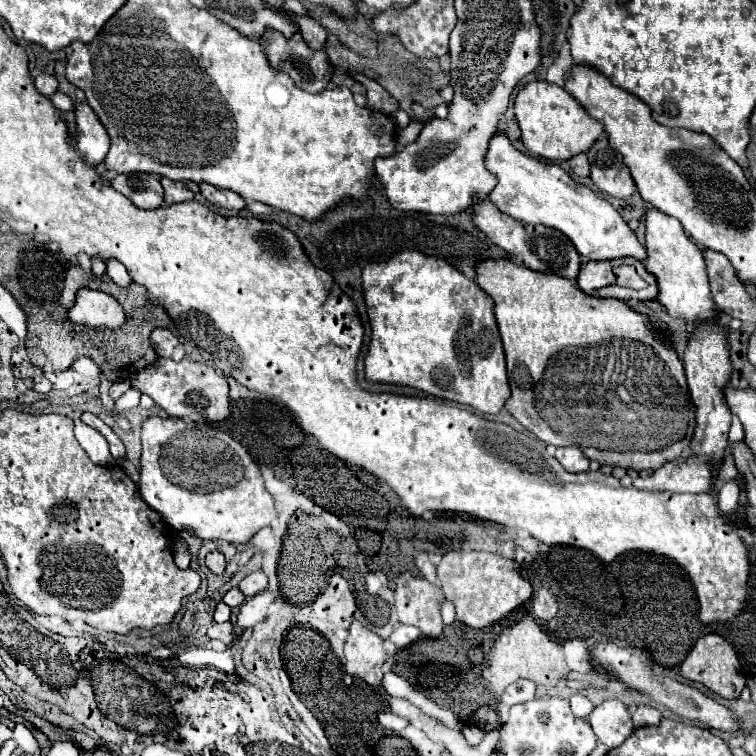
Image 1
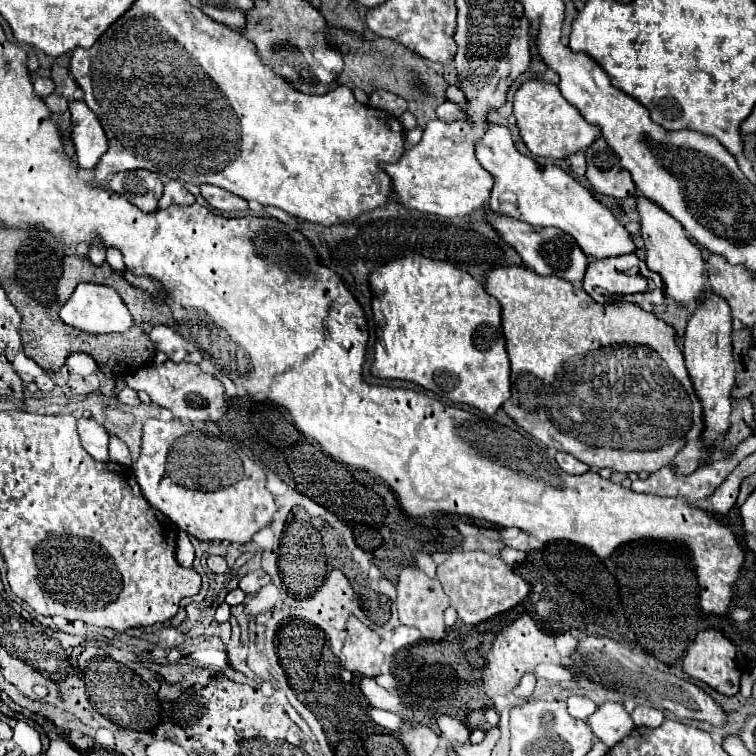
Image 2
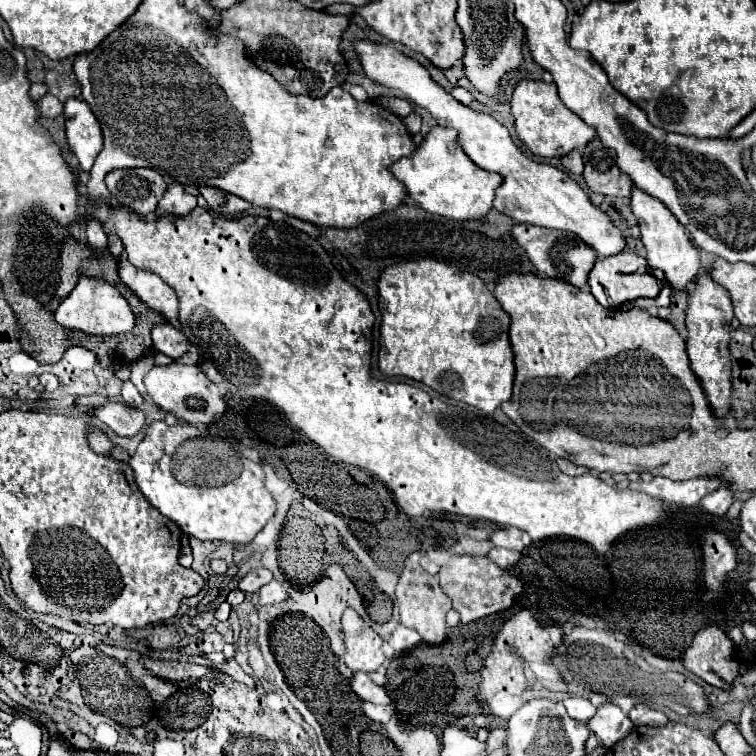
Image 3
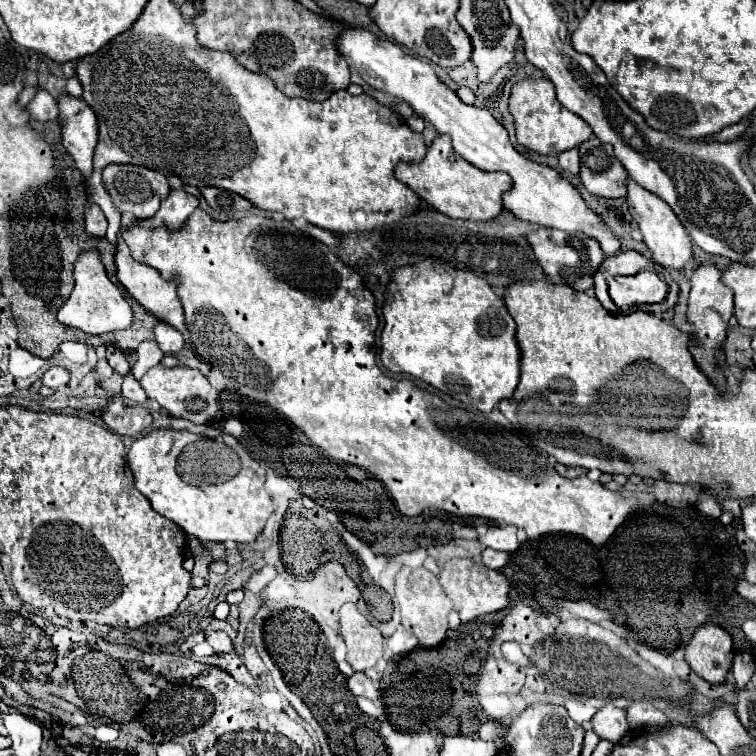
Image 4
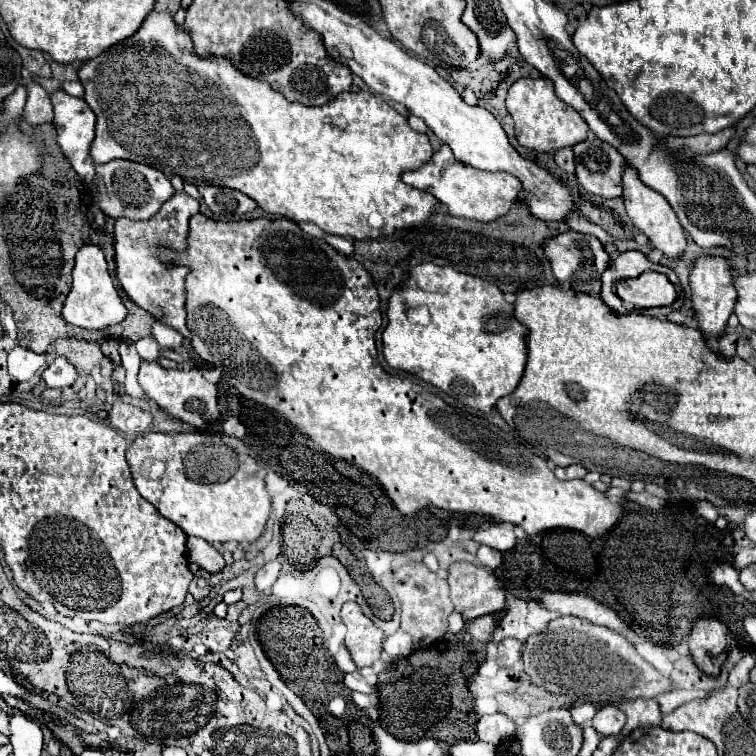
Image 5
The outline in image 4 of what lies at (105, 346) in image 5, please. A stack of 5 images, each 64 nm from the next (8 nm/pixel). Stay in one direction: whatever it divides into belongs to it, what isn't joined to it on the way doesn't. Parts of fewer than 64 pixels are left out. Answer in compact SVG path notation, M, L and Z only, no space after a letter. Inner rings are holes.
M109 345L106 347L106 358L108 363L116 372L125 377L129 371L128 360L124 353L116 346Z

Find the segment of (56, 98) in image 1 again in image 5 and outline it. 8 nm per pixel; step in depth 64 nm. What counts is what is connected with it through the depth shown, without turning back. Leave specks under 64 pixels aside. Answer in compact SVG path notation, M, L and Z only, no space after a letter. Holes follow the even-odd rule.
M36 82L24 84L24 88L28 90L28 100L24 106L24 120L28 124L52 122L54 114L52 114L52 104L48 100L48 92Z

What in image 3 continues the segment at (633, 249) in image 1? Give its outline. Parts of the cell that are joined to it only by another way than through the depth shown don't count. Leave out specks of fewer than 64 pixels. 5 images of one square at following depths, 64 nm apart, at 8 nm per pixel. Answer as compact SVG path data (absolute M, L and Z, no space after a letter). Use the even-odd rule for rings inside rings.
M366 38L356 40L352 48L364 68L366 78L390 90L402 92L418 108L432 114L438 126L454 128L458 132L458 142L462 150L476 166L504 176L504 182L500 190L496 192L496 200L494 200L494 208L498 212L504 212L506 216L510 216L512 220L520 224L534 224L534 226L574 232L576 236L580 236L588 246L592 246L598 252L598 258L614 256L624 250L626 242L620 230L612 224L612 220L602 210L592 206L588 194L570 176L566 176L562 170L550 164L540 164L540 162L526 158L512 144L508 130L500 122L496 122L490 114L476 112L460 104L458 100L454 100L450 92L446 92L440 84L432 80L430 72L420 62L404 54L398 54L394 46L372 42Z

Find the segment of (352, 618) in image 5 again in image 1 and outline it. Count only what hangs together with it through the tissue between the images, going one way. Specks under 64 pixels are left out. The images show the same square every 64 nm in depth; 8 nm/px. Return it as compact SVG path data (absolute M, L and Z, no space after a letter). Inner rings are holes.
M354 620L344 646L346 672L360 676L366 684L380 684L380 666L384 664L384 658L386 654L382 648L382 638Z

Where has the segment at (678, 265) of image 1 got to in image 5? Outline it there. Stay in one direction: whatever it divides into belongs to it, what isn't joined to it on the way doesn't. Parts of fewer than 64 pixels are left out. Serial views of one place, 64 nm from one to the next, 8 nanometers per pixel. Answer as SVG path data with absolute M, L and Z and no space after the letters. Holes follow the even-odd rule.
M624 164L622 188L624 188L622 198L624 198L624 204L626 204L626 212L628 212L630 220L634 222L634 226L638 230L642 230L650 238L652 246L658 248L668 258L682 256L684 250L686 250L686 234L684 234L684 228L678 224L678 218L674 216L670 204L666 204L666 198L658 196L650 188L646 188L646 184L642 184L642 180L638 180L638 172L634 172L634 168L630 168L630 164Z

